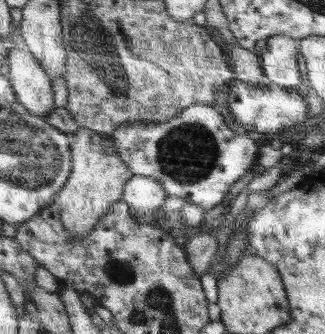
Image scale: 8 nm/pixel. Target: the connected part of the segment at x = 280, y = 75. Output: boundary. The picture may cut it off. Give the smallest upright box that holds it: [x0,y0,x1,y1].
[260,35,303,90]

